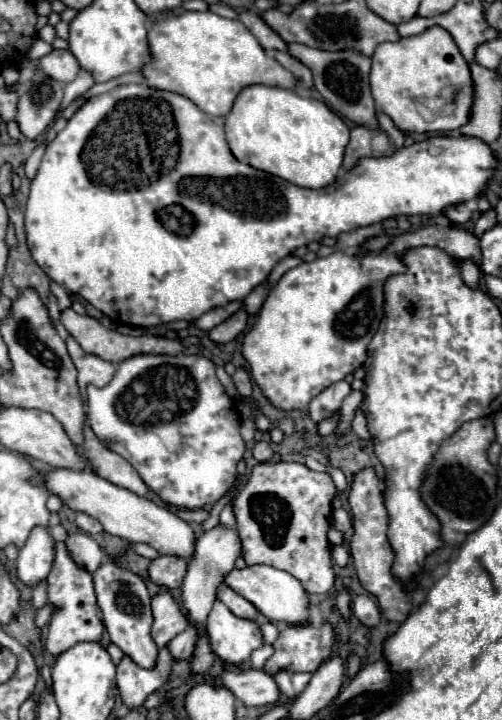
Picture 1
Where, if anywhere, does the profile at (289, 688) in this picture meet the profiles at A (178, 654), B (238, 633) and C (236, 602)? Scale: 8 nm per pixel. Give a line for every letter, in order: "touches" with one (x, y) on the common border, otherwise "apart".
A: apart
B: apart
C: apart

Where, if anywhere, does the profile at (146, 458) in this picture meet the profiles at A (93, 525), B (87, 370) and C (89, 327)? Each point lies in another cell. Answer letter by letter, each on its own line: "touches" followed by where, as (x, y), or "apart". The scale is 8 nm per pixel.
A: apart
B: touches (99, 385)
C: touches (148, 353)

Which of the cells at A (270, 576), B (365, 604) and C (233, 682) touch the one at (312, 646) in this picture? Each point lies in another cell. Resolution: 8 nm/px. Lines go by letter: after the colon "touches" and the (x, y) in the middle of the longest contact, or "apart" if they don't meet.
A: touches (294, 626)
B: apart
C: touches (267, 673)

